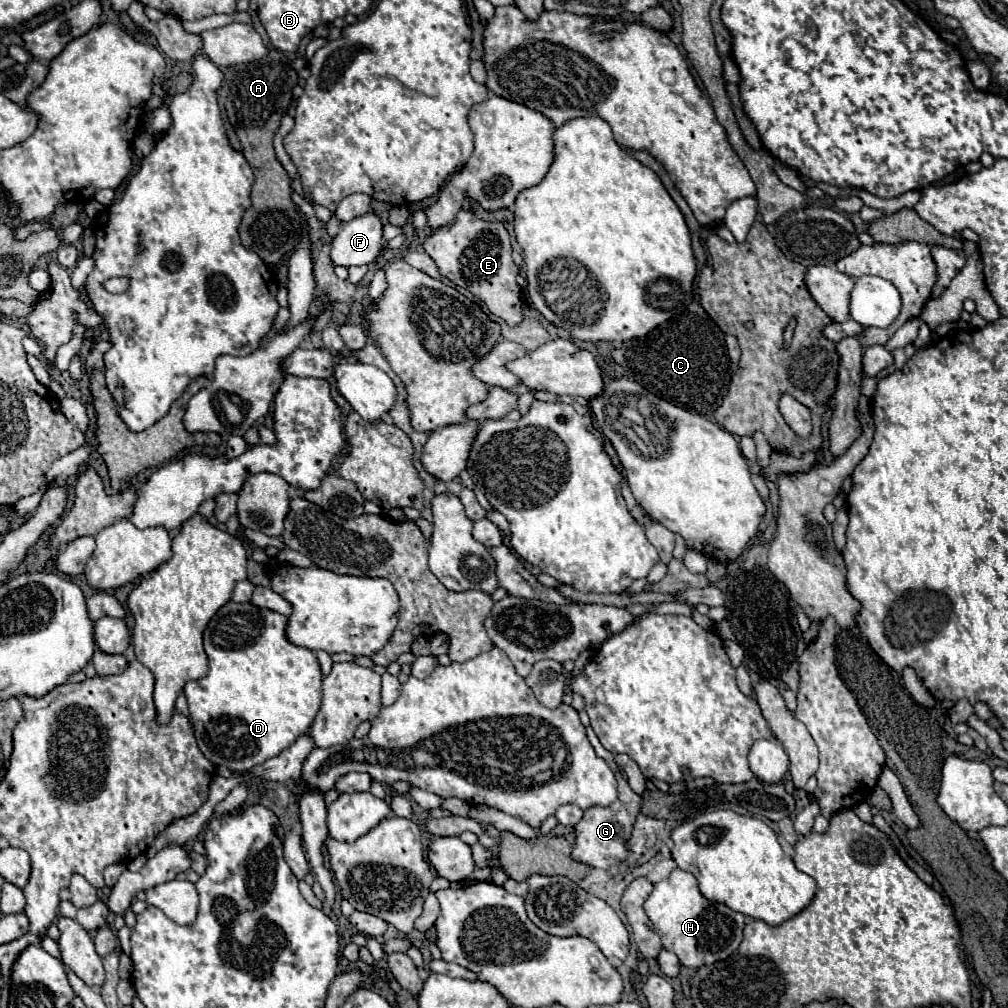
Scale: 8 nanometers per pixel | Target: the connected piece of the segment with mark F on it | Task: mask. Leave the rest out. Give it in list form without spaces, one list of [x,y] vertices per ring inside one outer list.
[[[369,211],[349,223],[341,225],[339,235],[333,239],[331,259],[333,265],[369,265],[383,247],[383,221]]]

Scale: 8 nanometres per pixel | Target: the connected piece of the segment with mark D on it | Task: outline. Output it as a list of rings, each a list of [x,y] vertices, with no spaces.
[[[227,601],[215,615],[213,619],[209,621],[205,633],[203,633],[203,643],[205,643],[205,653],[209,655],[209,673],[203,677],[203,679],[197,679],[197,681],[189,681],[185,685],[185,697],[187,697],[187,705],[189,705],[189,713],[191,713],[191,723],[195,727],[195,739],[197,739],[197,745],[201,749],[201,753],[217,767],[227,767],[231,771],[249,771],[253,769],[255,765],[261,765],[265,763],[267,759],[271,757],[277,757],[283,749],[287,749],[289,745],[293,745],[297,741],[297,737],[305,735],[321,707],[321,667],[319,667],[319,661],[315,657],[315,653],[311,649],[305,649],[305,647],[297,647],[293,645],[289,639],[287,639],[287,617],[281,615],[281,613],[275,613],[271,609],[263,609],[261,607],[255,607],[253,603],[235,603],[235,601]]]

